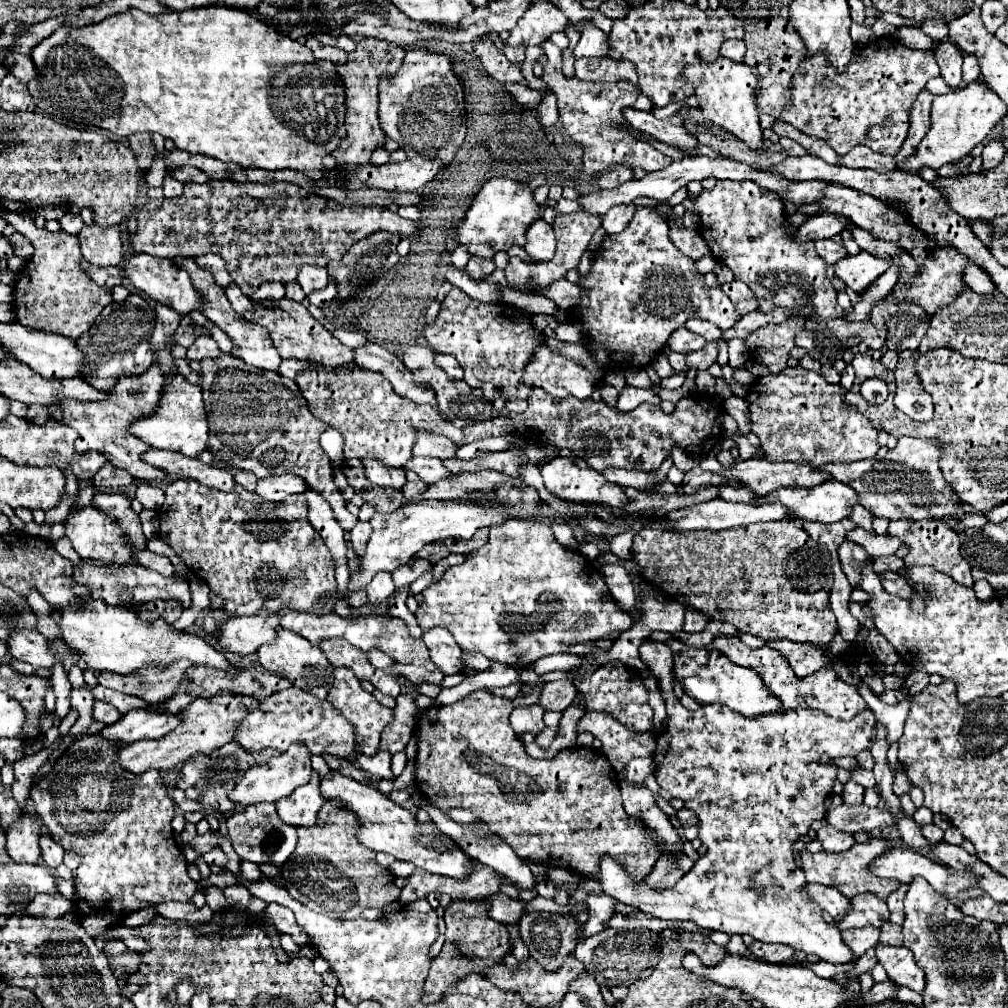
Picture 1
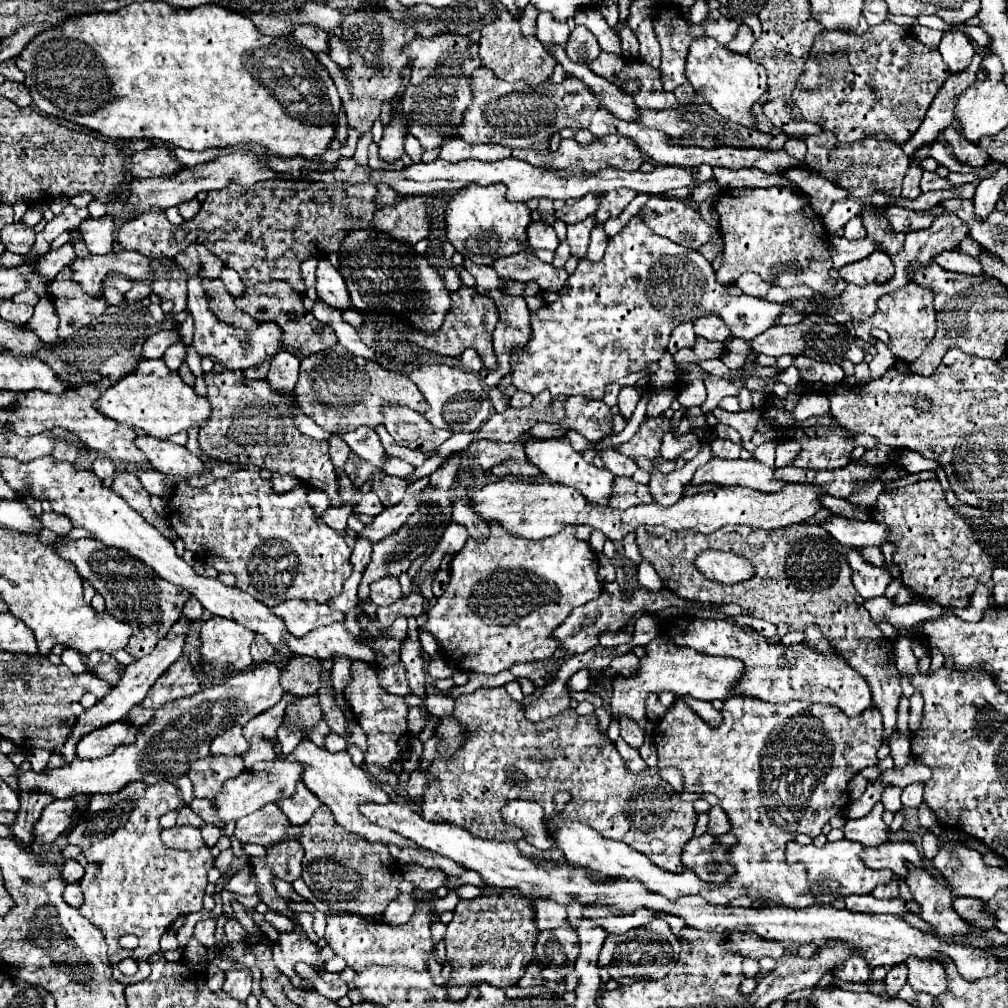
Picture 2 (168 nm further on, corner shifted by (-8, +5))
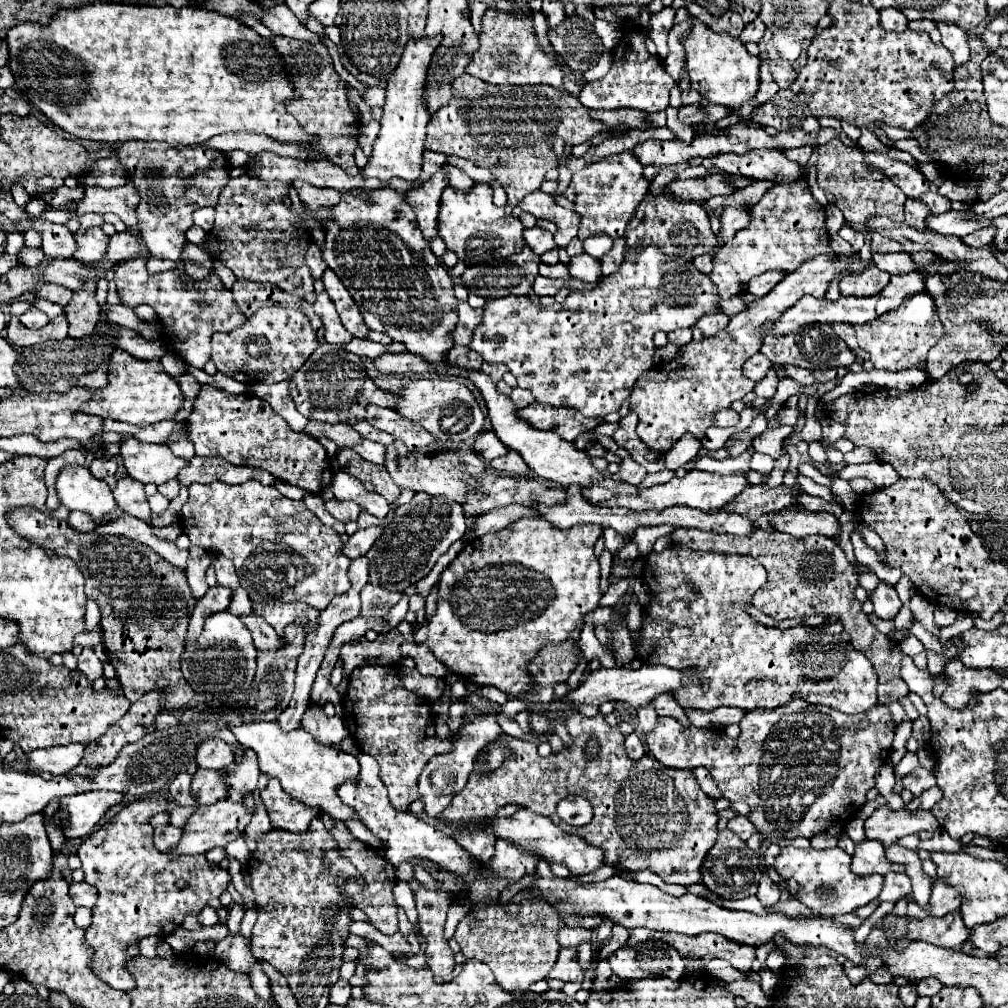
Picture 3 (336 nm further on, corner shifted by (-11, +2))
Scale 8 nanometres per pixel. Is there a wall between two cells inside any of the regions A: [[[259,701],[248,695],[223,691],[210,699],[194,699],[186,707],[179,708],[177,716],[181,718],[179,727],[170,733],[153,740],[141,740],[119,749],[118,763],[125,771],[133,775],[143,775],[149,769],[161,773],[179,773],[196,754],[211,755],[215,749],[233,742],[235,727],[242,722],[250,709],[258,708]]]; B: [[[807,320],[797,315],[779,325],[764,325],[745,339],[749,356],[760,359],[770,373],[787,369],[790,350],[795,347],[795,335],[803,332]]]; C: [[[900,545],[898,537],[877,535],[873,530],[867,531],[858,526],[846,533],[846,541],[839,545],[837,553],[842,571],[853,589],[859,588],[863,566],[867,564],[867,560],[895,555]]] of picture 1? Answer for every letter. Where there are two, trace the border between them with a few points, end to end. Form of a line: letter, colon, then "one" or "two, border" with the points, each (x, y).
A: one
B: one
C: two, border (846, 540), (860, 545), (871, 557)

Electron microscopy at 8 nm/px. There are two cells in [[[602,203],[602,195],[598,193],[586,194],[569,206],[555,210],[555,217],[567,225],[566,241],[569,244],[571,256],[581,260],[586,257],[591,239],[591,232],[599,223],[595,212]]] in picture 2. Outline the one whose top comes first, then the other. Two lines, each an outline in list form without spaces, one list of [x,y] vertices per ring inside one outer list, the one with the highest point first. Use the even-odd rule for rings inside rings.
[[[598,193],[586,194],[582,196],[569,206],[564,205],[563,207],[555,210],[555,217],[560,221],[568,224],[573,224],[574,222],[581,222],[587,216],[595,215],[596,210],[600,207],[602,203],[602,195]]]
[[[595,215],[587,216],[581,222],[567,225],[566,241],[569,244],[571,256],[581,260],[586,257],[587,249],[591,239],[591,232],[597,228]]]

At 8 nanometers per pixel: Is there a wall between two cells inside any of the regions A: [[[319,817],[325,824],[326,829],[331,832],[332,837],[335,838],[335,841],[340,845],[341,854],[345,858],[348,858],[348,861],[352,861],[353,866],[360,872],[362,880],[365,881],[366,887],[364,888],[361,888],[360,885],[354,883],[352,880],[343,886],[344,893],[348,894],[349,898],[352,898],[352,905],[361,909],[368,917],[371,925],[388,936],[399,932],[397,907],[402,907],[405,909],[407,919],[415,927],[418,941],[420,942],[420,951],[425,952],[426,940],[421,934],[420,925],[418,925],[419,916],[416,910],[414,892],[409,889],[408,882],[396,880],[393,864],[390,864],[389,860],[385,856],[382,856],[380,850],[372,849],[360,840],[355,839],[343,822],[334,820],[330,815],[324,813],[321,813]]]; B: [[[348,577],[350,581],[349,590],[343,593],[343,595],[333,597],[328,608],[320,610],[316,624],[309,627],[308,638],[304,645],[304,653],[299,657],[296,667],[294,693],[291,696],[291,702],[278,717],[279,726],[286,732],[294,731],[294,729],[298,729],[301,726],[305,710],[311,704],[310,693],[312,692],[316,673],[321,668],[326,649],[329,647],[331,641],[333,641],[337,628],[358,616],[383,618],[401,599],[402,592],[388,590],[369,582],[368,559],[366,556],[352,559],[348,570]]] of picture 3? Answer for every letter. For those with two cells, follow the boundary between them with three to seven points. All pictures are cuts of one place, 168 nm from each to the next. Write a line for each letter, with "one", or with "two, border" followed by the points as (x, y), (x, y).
A: two, border (396, 880), (392, 886), (391, 894), (398, 906)
B: two, border (368, 581), (359, 593), (361, 603), (360, 615)

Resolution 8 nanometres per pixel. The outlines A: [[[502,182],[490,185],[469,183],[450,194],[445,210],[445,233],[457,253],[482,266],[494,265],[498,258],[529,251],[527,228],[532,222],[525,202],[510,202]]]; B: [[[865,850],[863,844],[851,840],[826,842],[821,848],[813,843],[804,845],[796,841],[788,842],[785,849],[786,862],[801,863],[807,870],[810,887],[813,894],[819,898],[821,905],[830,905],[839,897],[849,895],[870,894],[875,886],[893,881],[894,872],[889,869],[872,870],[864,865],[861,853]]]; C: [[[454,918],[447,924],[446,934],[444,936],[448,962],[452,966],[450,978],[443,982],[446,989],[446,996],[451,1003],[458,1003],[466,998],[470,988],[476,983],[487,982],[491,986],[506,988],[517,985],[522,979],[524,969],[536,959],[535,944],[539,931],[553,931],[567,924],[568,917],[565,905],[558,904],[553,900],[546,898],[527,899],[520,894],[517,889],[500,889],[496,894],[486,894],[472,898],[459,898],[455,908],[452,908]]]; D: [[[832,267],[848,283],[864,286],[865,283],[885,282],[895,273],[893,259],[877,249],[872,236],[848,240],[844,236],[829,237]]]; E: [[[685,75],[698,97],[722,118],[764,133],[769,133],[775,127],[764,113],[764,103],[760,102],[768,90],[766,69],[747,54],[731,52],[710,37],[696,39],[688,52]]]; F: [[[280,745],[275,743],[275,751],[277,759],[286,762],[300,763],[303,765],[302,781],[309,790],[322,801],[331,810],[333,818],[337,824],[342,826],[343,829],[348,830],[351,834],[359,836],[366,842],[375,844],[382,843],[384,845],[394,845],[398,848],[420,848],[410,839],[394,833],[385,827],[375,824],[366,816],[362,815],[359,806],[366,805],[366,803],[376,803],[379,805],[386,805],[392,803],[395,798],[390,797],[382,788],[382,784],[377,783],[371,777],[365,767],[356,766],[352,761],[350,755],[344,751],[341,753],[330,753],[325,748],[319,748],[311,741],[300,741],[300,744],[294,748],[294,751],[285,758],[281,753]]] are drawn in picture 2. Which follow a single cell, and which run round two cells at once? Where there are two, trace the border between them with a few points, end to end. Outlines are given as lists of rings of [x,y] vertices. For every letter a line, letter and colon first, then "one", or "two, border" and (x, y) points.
A: one
B: one
C: two, border (528, 900), (533, 910), (533, 923), (538, 931)
D: two, border (876, 249), (857, 261), (846, 263), (838, 270)
E: two, border (759, 102), (752, 108), (756, 120), (755, 128)
F: one

